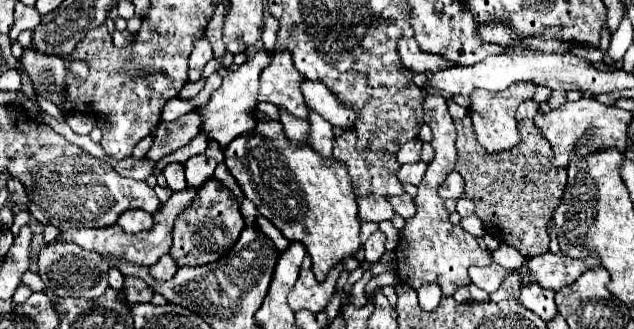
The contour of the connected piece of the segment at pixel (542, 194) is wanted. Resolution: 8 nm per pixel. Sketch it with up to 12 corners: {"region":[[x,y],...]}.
{"region":[[469,112],[455,170],[485,232],[523,258],[547,252],[567,168],[526,119],[521,140],[485,154]]}

